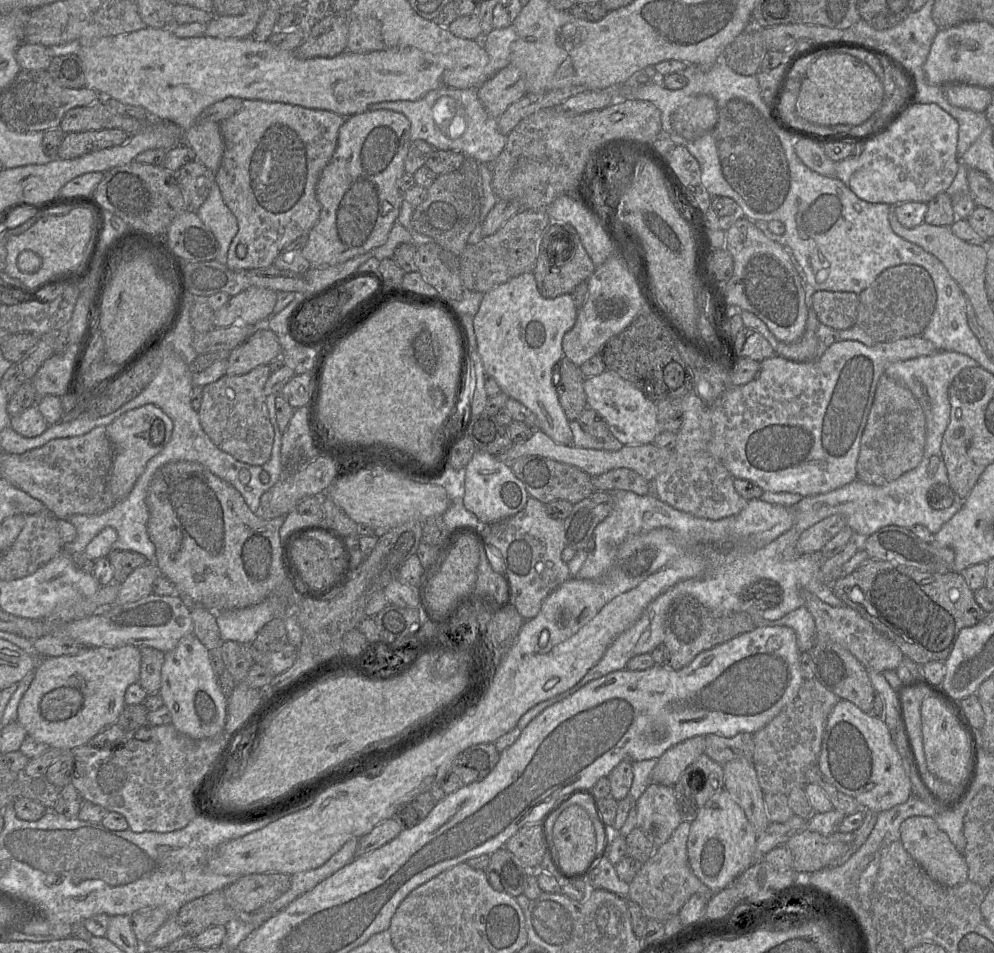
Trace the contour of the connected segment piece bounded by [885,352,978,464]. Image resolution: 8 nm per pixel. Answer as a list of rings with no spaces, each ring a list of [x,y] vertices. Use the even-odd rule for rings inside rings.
[[[936,352],[932,355],[891,363],[886,375],[911,391],[920,404],[926,421],[926,441],[922,464],[929,458],[937,460],[942,456],[941,443],[948,426],[951,406],[948,389],[954,378],[965,368],[975,367],[978,363],[967,355],[957,352]]]

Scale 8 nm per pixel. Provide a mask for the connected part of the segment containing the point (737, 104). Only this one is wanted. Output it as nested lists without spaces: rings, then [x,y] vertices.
[[[740,98],[730,100],[719,109],[715,137],[723,174],[732,188],[747,203],[747,210],[742,210],[743,217],[757,221],[763,216],[778,216],[778,210],[781,209],[790,189],[790,167],[778,136],[760,112],[746,100]]]

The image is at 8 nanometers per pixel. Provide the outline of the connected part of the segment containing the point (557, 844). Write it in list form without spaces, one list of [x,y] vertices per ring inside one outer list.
[[[579,805],[562,809],[552,828],[552,839],[552,854],[571,876],[583,874],[597,853],[594,825]]]

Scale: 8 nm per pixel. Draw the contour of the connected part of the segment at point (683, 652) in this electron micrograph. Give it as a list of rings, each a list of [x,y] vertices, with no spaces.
[[[681,597],[673,602],[665,616],[665,647],[663,666],[679,670],[688,665],[699,653],[753,630],[754,623],[746,612],[733,612],[723,616],[712,614],[692,597]]]

